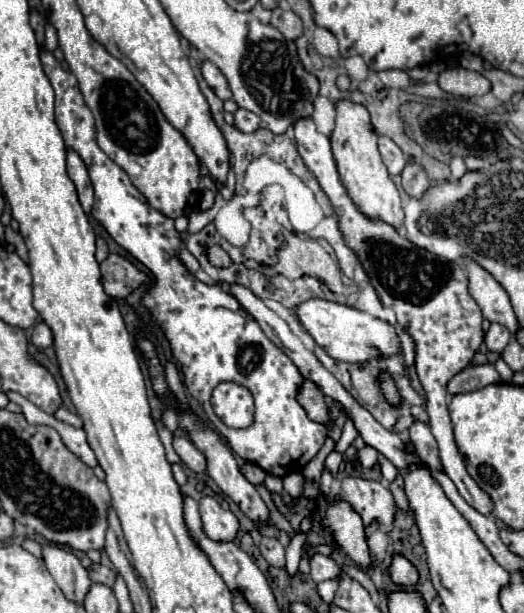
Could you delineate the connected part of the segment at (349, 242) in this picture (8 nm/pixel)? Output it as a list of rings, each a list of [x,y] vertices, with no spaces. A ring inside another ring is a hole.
[[[298,120],[298,124],[294,124],[294,134],[298,140],[298,152],[306,168],[314,174],[314,178],[318,180],[318,184],[322,186],[324,194],[328,196],[330,204],[336,210],[338,228],[342,232],[346,246],[356,254],[356,258],[364,266],[370,278],[370,284],[374,286],[382,306],[394,310],[396,324],[402,326],[416,344],[414,348],[416,372],[426,392],[426,400],[428,400],[426,412],[430,416],[430,430],[440,446],[440,460],[442,460],[444,472],[450,476],[460,496],[472,508],[476,508],[484,516],[490,516],[494,510],[494,502],[466,472],[466,464],[452,436],[452,424],[450,424],[448,404],[446,404],[448,380],[470,364],[476,350],[484,342],[484,330],[482,330],[484,316],[476,300],[468,292],[468,276],[464,266],[418,248],[406,236],[402,236],[394,226],[386,224],[384,220],[362,214],[358,206],[352,202],[352,198],[348,196],[342,182],[338,180],[338,170],[332,158],[328,138],[316,130],[316,124],[312,120]]]

